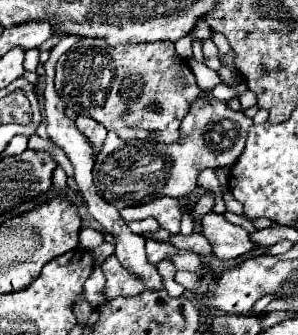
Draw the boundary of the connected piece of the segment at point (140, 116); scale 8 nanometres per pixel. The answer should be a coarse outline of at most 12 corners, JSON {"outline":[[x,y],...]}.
{"outline":[[76,42],[58,96],[120,138],[176,142],[200,88],[172,42]]}

